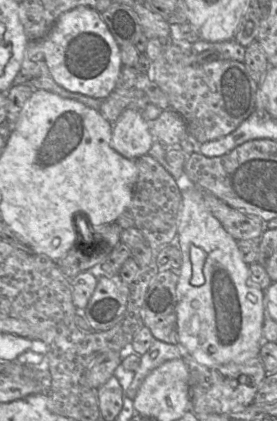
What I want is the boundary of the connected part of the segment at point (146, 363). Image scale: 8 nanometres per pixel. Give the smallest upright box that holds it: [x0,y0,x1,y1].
[126,338,184,401]

